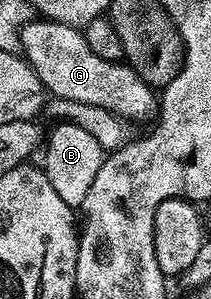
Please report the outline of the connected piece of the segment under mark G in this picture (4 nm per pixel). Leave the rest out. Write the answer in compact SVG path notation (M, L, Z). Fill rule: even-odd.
M33 18L21 28L19 42L21 55L30 63L51 97L102 106L131 122L146 120L149 116L151 119L155 115L160 103L155 89L146 84L129 64L96 58L96 54L88 50L86 37L79 29L55 20Z

